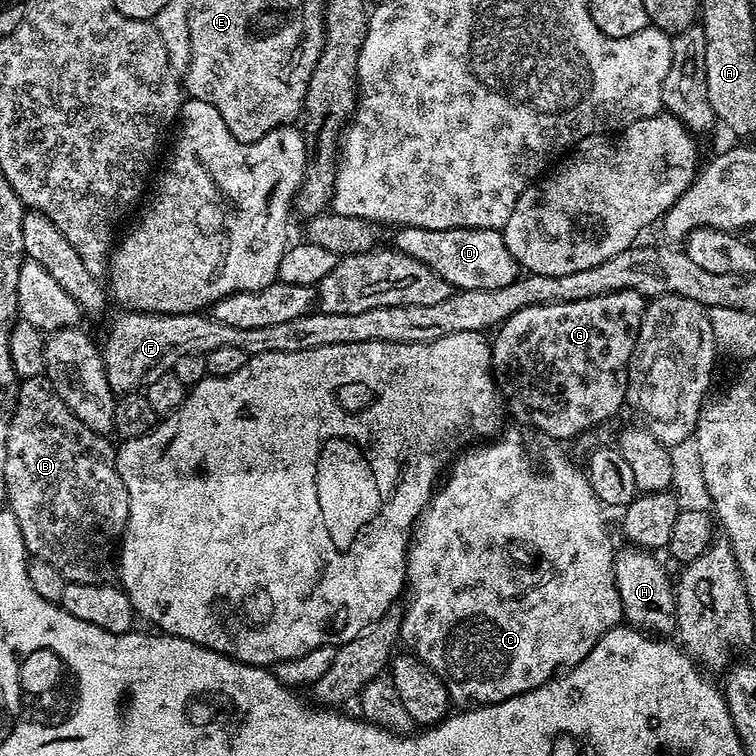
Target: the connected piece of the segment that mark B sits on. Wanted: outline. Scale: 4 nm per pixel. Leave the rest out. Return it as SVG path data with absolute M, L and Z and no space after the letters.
M41 374L19 383L16 393L16 409L12 412L6 438L6 466L2 470L4 484L8 487L7 507L14 514L14 518L18 518L25 549L35 559L50 562L50 566L55 566L69 584L107 584L113 579L118 568L118 541L123 537L124 527L128 525L128 491L116 469L117 445L115 443L112 445L108 439L107 435L90 430L90 426L82 423L68 409L66 402L62 402L62 398L58 398L57 392L53 390L53 384L49 382L47 375Z

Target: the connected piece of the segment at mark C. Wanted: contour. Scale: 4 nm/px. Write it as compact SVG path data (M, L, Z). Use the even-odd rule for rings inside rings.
M516 426L510 428L501 431L491 442L485 443L488 444L485 448L480 448L477 452L468 452L457 460L455 457L446 479L437 487L432 501L425 506L424 513L416 521L414 539L408 549L406 584L410 592L412 588L412 597L406 601L400 640L403 646L405 644L408 647L405 649L411 655L426 662L426 666L430 666L430 670L434 670L434 674L442 678L453 705L456 706L501 704L504 700L541 688L565 666L582 663L586 654L594 650L596 643L624 620L622 598L618 594L616 575L612 569L614 547L612 548L612 540L608 537L608 528L604 525L606 512L596 499L587 475L581 469L579 472L566 457L556 456L549 462L548 477L543 480L538 473L532 472L528 452L520 441L521 429Z

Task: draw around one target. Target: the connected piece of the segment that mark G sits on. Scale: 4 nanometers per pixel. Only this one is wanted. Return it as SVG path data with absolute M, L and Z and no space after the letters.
M611 292L605 296L595 296L586 298L578 302L562 302L561 304L547 304L546 306L530 306L518 310L518 314L511 316L506 323L501 324L495 333L496 341L491 341L492 349L492 375L496 381L496 390L500 393L501 401L506 405L506 412L512 416L517 425L525 426L529 424L532 428L537 428L540 432L545 432L548 436L553 436L556 440L568 440L571 436L580 436L587 428L592 428L595 424L600 424L603 420L608 420L620 407L624 408L627 394L628 363L631 352L634 350L635 340L638 338L639 328L642 326L643 314L645 310L645 297L639 296L637 292Z

